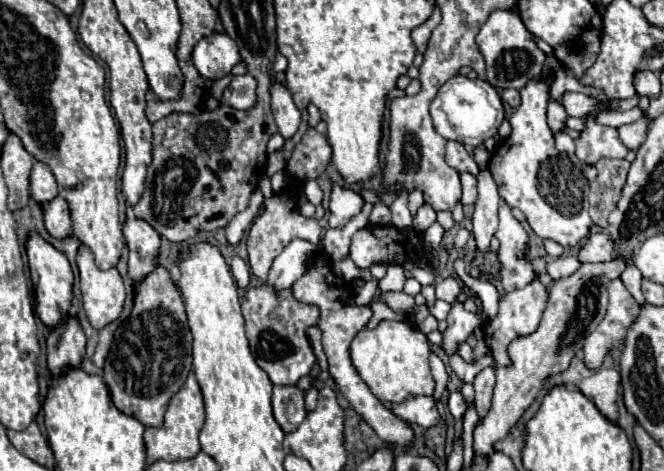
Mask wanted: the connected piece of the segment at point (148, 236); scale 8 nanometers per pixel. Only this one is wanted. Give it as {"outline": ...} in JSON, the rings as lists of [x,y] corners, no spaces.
{"outline":[[[134,216],[126,218],[126,222],[122,224],[122,230],[130,250],[128,274],[134,282],[138,282],[156,266],[160,236],[146,220],[134,218]]]}

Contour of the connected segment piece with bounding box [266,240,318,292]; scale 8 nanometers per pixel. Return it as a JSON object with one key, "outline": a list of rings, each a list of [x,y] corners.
{"outline":[[[292,240],[274,260],[266,286],[274,288],[276,292],[290,288],[308,270],[308,260],[312,260],[316,250],[318,248],[308,240]]]}

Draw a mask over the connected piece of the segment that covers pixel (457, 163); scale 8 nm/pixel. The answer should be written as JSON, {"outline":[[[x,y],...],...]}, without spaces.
{"outline":[[[450,140],[446,144],[446,162],[454,170],[458,170],[460,174],[462,172],[468,172],[468,174],[474,174],[476,176],[476,172],[480,172],[478,164],[472,160],[472,156],[466,152],[466,148],[460,142],[452,142]]]}

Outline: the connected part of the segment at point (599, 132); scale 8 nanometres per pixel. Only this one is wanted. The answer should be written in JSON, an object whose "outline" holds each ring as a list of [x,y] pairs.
{"outline":[[[598,112],[582,116],[584,130],[580,130],[578,138],[574,138],[578,160],[584,164],[596,164],[600,158],[624,158],[628,148],[622,144],[618,128],[600,126],[596,116]]]}

